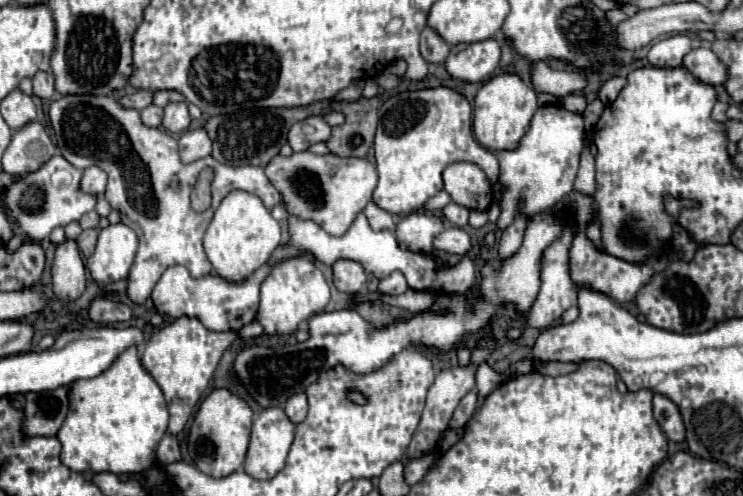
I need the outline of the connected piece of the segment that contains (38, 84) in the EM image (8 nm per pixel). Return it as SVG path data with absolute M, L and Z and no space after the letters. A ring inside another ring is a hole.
M37 72L33 76L33 94L39 98L51 98L53 92L53 76L49 72Z

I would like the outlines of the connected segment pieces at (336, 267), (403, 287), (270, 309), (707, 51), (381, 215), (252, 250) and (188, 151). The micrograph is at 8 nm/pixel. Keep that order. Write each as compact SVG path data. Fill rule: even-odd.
M337 260L333 264L333 282L339 292L357 294L365 288L367 276L359 262L355 260Z
M393 272L391 276L387 276L387 278L383 278L379 282L379 292L383 292L383 294L399 296L399 294L403 294L407 290L409 290L409 284L407 284L407 280L403 276L399 276L399 272Z
M295 256L281 260L273 266L271 274L261 284L261 306L257 322L267 334L295 334L301 322L325 310L329 304L329 284L323 272L307 256Z
M709 46L691 50L683 58L683 66L701 82L711 84L711 86L721 86L727 80L727 66L713 54Z
M369 202L369 204L365 206L363 214L367 216L371 228L375 228L375 230L395 230L395 224L397 224L395 218L393 218L389 212L381 210L377 204Z
M235 190L229 192L215 210L213 220L205 232L203 246L209 262L221 278L229 282L243 282L269 260L271 252L279 246L279 238L279 222L271 216L271 212L265 208L259 196Z
M187 130L179 138L179 154L185 164L195 162L199 158L205 158L211 154L211 138L207 136L207 130Z

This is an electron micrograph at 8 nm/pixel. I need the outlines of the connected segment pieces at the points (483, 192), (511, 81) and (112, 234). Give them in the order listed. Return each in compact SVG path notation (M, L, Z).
M455 162L443 172L445 190L455 204L471 210L487 210L491 202L491 184L485 172L471 162Z
M497 74L491 80L487 80L477 96L473 106L473 134L483 144L483 148L491 152L511 150L519 146L519 140L525 136L531 116L537 110L537 94L531 86L527 86L519 76L515 74Z
M115 224L99 232L99 242L95 252L87 258L87 268L93 280L101 286L119 282L129 276L129 268L135 260L139 240L137 234L125 226Z

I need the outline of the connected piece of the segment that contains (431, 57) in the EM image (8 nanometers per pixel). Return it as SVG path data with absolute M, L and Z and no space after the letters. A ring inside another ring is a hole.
M425 26L423 34L421 34L421 56L427 62L443 64L447 54L449 54L449 44L435 30L427 30L427 26Z

